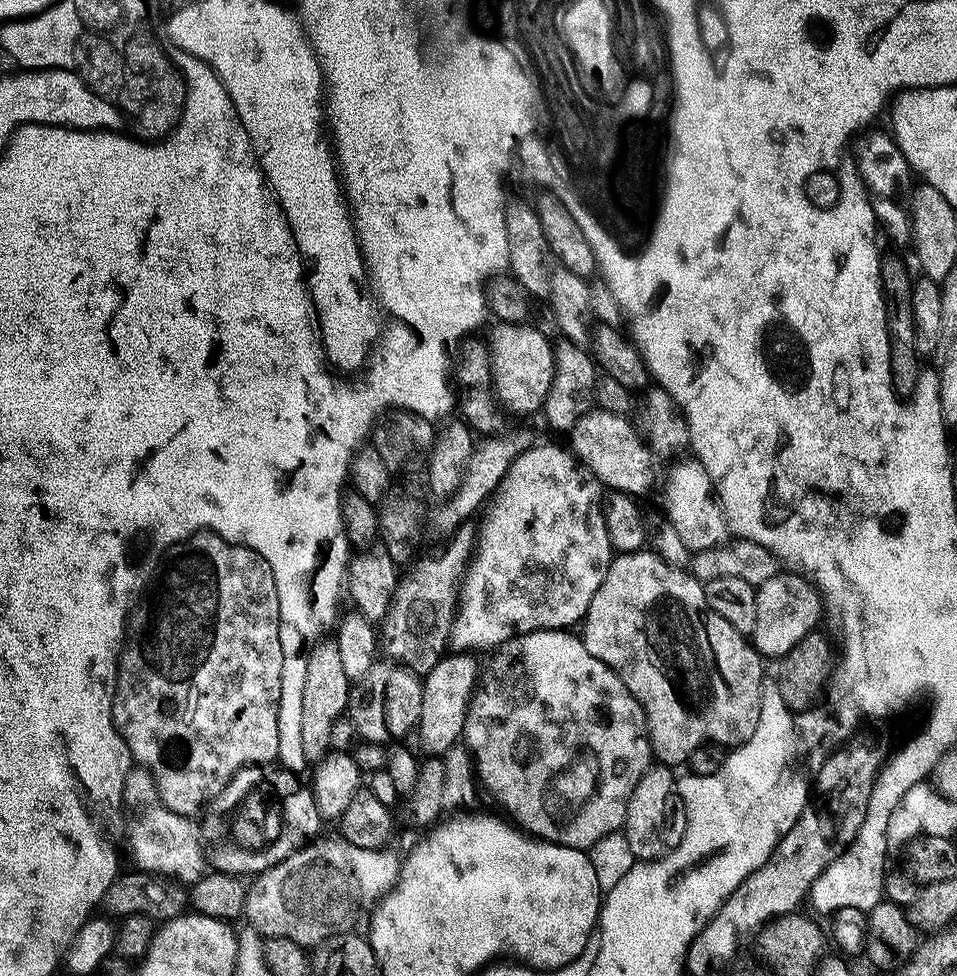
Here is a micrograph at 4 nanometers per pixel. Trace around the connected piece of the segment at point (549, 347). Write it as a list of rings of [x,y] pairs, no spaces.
[[[497,323],[495,327],[488,344],[492,347],[492,386],[497,400],[511,415],[512,412],[516,416],[539,413],[550,394],[550,386],[554,386],[556,349],[553,341],[540,334],[535,326],[529,326],[527,323]]]

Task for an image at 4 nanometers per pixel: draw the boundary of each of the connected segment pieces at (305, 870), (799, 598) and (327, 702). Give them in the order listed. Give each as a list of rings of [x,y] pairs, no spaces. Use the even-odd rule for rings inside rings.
[[[317,839],[270,871],[255,877],[254,883],[248,889],[246,920],[261,936],[273,940],[290,938],[290,942],[298,942],[303,948],[315,950],[339,937],[339,932],[351,922],[352,911],[358,907],[358,889],[353,883],[348,854],[343,843],[335,844],[332,840],[324,839]]]
[[[784,570],[765,585],[757,587],[758,623],[754,626],[754,634],[750,637],[761,657],[779,662],[784,659],[802,638],[821,627],[825,619],[824,597],[812,585],[806,576],[801,576],[791,570]],[[769,656],[769,657],[768,657]]]
[[[328,639],[317,643],[311,649],[308,656],[306,690],[302,694],[302,754],[304,761],[310,766],[322,763],[333,751],[332,735],[337,722],[345,719],[354,687],[353,681],[348,680],[346,676],[337,641]]]

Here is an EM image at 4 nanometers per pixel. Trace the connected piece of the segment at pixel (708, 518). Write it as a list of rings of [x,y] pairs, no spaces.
[[[688,459],[673,463],[676,465],[668,472],[668,481],[664,484],[664,508],[668,511],[665,512],[666,518],[672,523],[674,530],[678,530],[682,542],[686,542],[689,550],[697,554],[727,545],[730,540],[730,529],[710,474],[706,474],[699,460]]]

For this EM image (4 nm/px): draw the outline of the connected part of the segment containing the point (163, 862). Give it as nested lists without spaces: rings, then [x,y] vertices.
[[[133,767],[132,773],[126,778],[124,815],[127,824],[126,848],[132,851],[132,860],[136,863],[133,865],[139,871],[175,880],[185,886],[198,883],[206,874],[206,848],[197,821],[174,814],[164,805],[154,778],[145,768]]]

